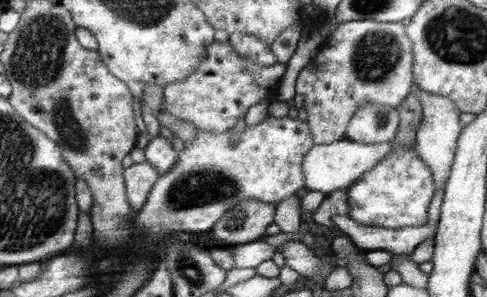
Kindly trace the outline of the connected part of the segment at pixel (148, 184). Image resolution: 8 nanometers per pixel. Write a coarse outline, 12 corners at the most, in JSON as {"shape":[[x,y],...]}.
{"shape":[[147,161],[124,171],[129,203],[139,211],[148,201],[160,174]]}

